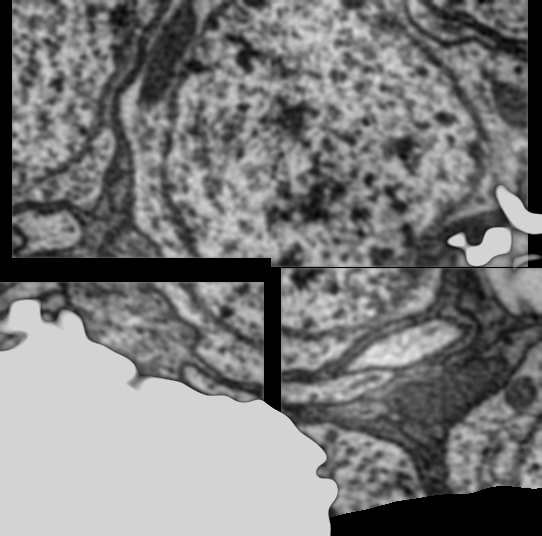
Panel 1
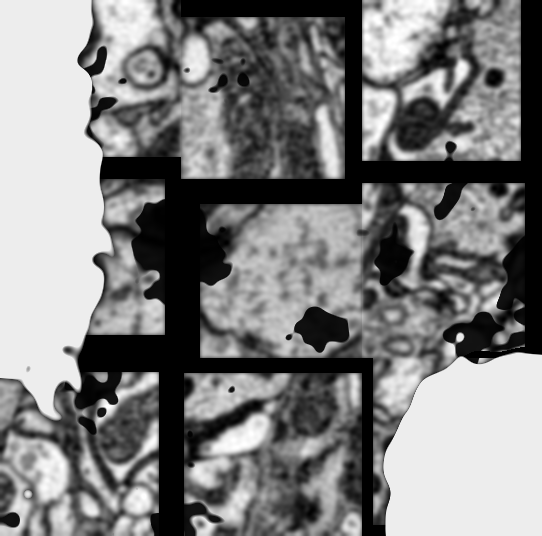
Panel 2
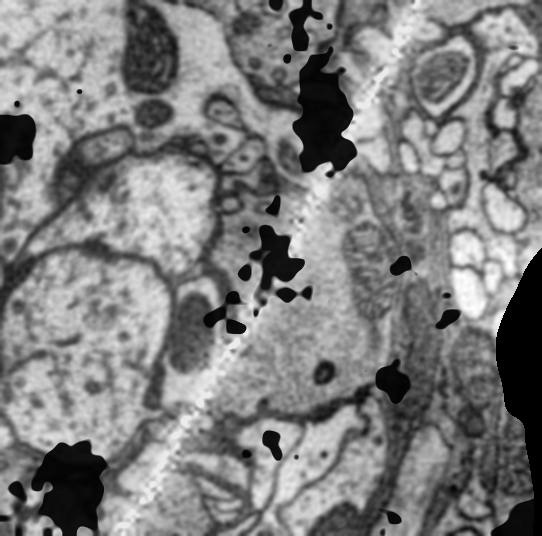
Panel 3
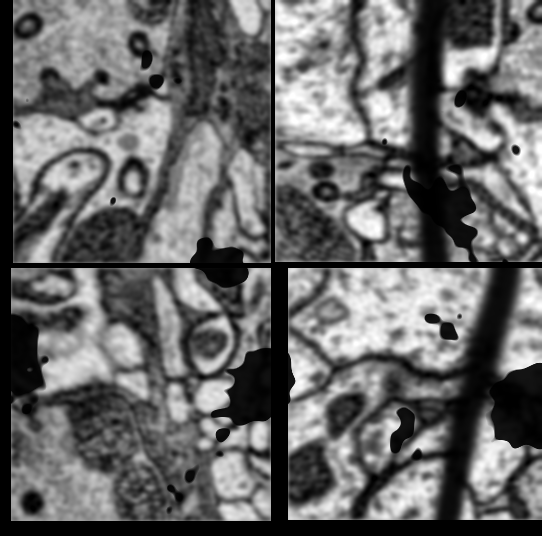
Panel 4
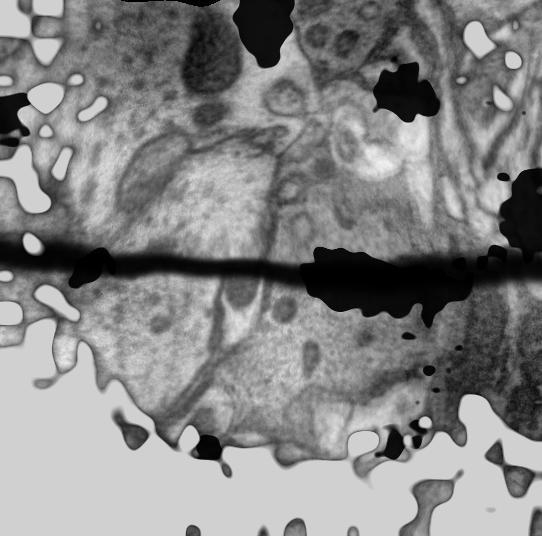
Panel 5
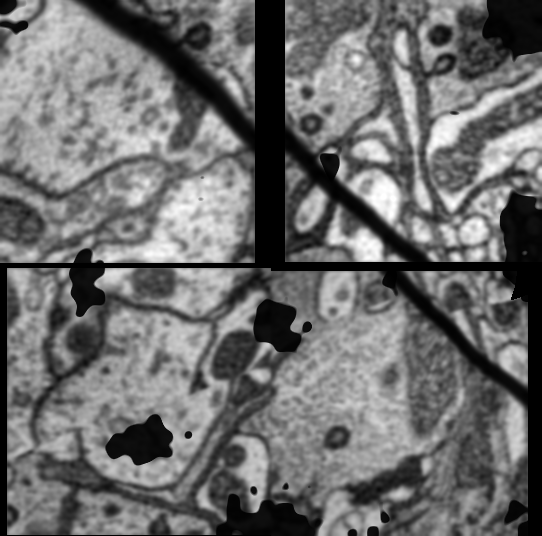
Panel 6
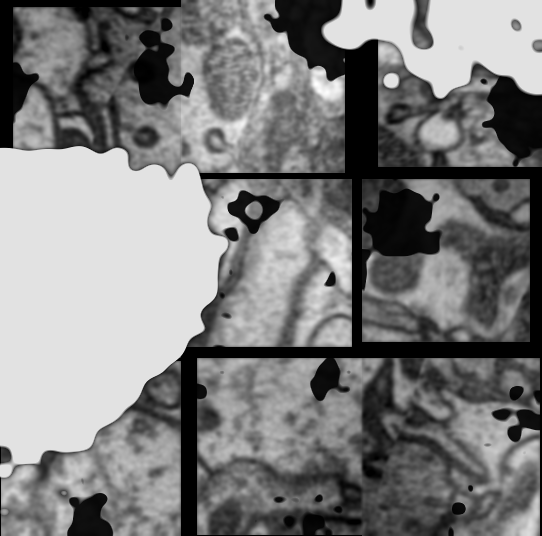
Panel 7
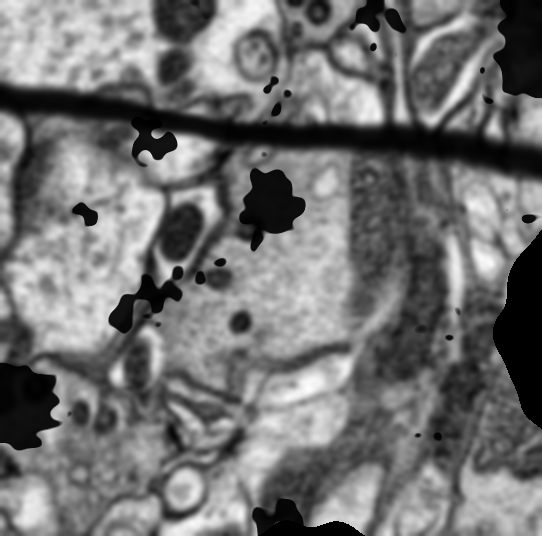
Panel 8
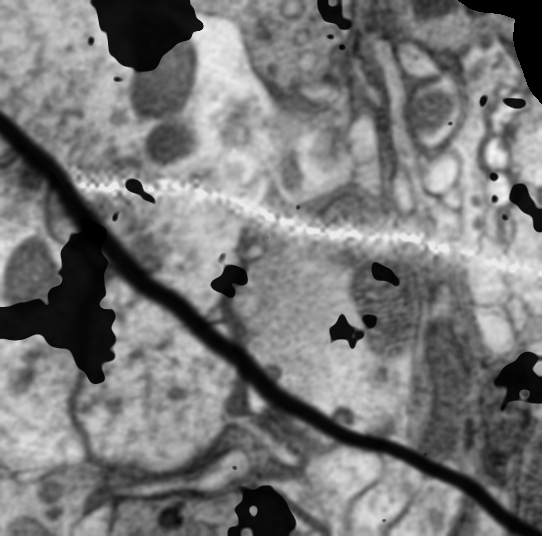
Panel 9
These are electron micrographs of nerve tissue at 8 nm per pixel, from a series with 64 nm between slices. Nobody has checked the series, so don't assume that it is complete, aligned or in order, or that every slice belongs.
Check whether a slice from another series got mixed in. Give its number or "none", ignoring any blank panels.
1

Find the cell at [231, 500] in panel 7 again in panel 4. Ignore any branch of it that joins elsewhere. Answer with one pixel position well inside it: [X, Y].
[285, 8]

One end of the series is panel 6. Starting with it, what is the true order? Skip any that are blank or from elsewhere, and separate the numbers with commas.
6, 2, 8, 5, 3, 9, 4, 7

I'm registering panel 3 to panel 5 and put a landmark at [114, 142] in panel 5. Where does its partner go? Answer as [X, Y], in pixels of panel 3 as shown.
[53, 127]

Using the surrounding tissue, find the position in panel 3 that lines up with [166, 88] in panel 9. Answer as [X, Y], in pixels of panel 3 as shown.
[152, 67]

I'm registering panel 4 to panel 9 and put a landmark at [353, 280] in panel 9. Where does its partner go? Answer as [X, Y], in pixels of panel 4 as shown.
[113, 483]

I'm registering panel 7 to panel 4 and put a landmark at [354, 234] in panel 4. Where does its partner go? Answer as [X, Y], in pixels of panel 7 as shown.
[426, 145]

